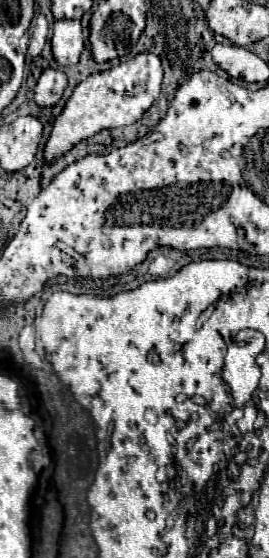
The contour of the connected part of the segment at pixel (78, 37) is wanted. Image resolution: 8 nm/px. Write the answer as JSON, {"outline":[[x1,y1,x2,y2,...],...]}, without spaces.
{"outline":[[57,20,53,26,53,56,61,66,73,66,79,62,79,56,85,46,83,28,79,20]]}

